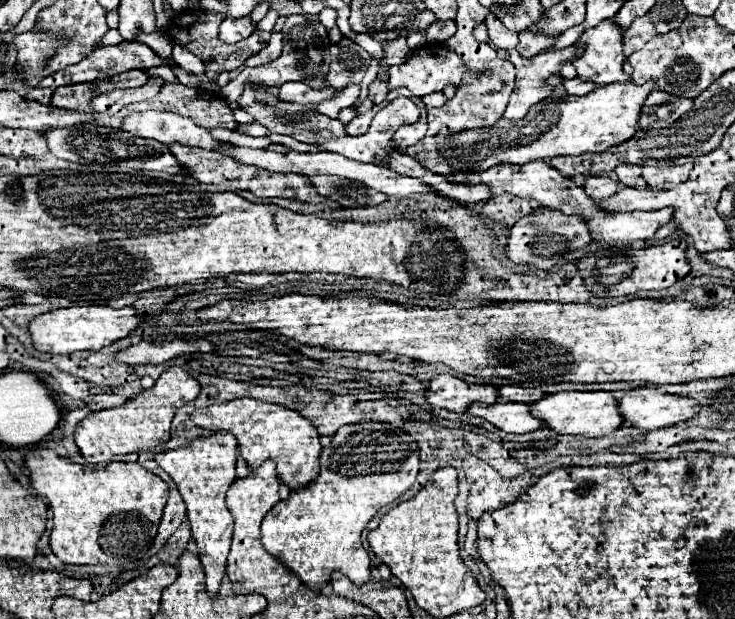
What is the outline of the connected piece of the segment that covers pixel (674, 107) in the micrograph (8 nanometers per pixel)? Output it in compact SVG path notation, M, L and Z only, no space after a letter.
M654 90L640 112L640 128L668 128L694 104L694 98L676 98L664 90Z

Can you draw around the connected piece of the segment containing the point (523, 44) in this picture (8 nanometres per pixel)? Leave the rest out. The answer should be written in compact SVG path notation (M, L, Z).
M520 32L520 42L516 46L516 50L524 56L524 58L532 58L540 52L544 52L548 46L554 44L554 38L546 38L544 34L534 34L534 32Z

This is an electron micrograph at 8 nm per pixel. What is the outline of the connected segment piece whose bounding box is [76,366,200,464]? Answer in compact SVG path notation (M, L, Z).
M178 366L168 368L150 390L134 396L126 404L110 410L92 412L76 428L76 446L90 464L110 462L118 454L150 450L170 440L170 424L180 406L194 400L200 394L200 384L188 372Z

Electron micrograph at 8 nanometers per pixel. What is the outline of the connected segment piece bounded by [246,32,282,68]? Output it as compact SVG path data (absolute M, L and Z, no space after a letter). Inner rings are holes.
M272 32L272 38L270 38L270 42L266 44L266 48L264 50L260 50L258 54L254 54L254 56L250 56L248 60L246 60L246 66L262 66L262 64L268 64L268 62L272 62L272 60L276 60L278 56L280 56L280 50L282 50L282 34L280 32Z

